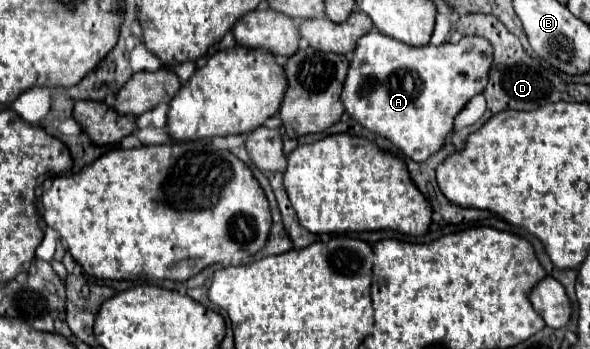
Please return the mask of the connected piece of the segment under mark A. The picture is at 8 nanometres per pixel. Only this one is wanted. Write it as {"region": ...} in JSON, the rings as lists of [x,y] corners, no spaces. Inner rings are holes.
{"region":[[[373,28],[351,54],[341,100],[351,120],[389,140],[405,158],[423,162],[441,148],[459,110],[483,92],[491,60],[493,48],[481,36],[465,36],[457,44],[413,48]]]}

